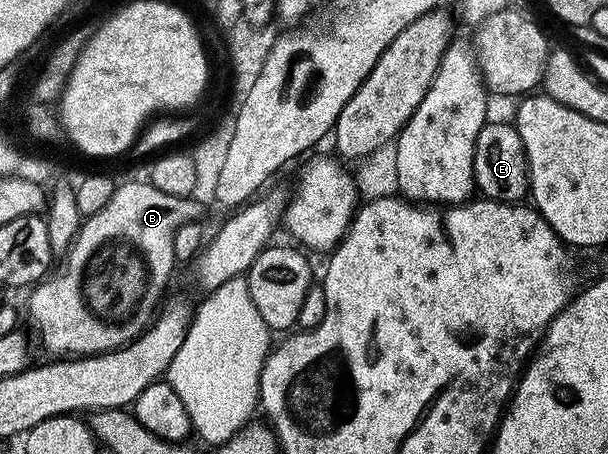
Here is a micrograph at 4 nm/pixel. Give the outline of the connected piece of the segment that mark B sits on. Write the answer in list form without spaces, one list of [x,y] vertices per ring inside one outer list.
[[[147,179],[117,184],[114,195],[110,195],[110,203],[106,203],[102,211],[83,218],[68,253],[55,266],[54,272],[27,294],[28,317],[45,351],[56,353],[52,355],[95,355],[110,353],[136,340],[149,328],[151,321],[148,320],[151,317],[153,320],[161,304],[160,296],[172,277],[168,269],[152,269],[152,261],[175,262],[174,231],[185,221],[205,220],[205,215],[206,205],[198,197],[166,195],[166,191],[158,191]]]

